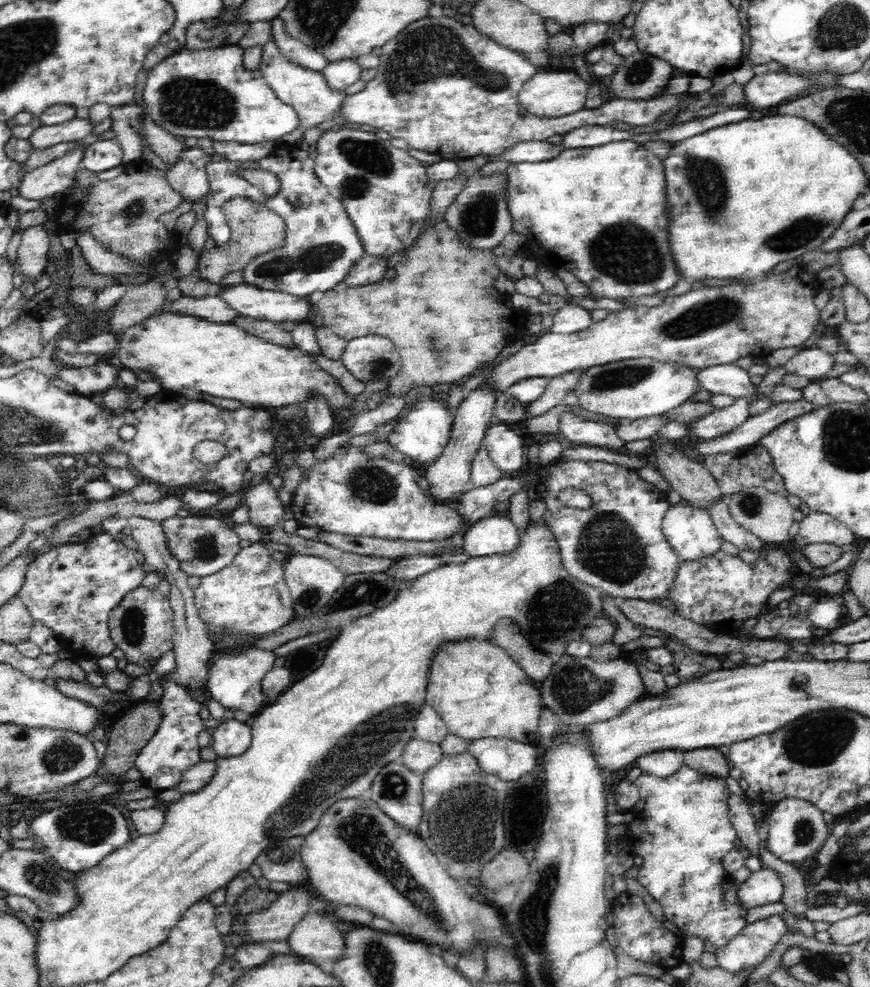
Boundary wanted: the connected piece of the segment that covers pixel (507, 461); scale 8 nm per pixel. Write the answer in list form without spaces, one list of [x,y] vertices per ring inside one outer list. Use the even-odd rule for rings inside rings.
[[[493,418],[486,432],[483,446],[488,451],[489,459],[502,474],[510,474],[526,467],[526,452],[522,438],[512,430],[510,424]]]

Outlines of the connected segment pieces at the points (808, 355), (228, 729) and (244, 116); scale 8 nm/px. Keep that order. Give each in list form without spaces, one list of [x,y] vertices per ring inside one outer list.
[[[817,346],[802,348],[796,356],[790,358],[784,366],[788,375],[805,376],[819,381],[836,363],[836,355],[822,352]]]
[[[235,718],[225,720],[217,728],[212,730],[212,748],[217,758],[228,756],[240,756],[250,748],[252,731],[250,726]]]
[[[238,45],[213,49],[190,50],[180,47],[146,72],[147,81],[142,92],[146,104],[145,115],[180,139],[190,136],[208,137],[218,143],[258,144],[279,142],[284,135],[293,134],[299,125],[297,112],[284,104],[270,88],[260,68],[246,70],[243,65],[244,49]]]

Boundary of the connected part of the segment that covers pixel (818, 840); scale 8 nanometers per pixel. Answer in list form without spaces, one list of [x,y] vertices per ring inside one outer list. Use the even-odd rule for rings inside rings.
[[[786,796],[774,802],[770,805],[766,820],[769,828],[766,840],[768,851],[786,863],[801,863],[816,857],[832,833],[826,825],[827,822],[822,819],[823,813],[808,800],[800,800],[794,796]]]

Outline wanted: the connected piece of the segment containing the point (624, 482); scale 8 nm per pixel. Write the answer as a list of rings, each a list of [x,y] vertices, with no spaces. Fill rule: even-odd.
[[[559,456],[546,467],[546,472],[534,486],[540,501],[546,502],[544,523],[558,541],[559,554],[564,567],[583,583],[607,592],[615,598],[640,600],[666,600],[667,589],[678,572],[679,556],[674,552],[662,530],[663,516],[671,508],[667,492],[642,479],[635,469],[622,464],[590,460],[566,460]],[[573,487],[586,491],[592,499],[588,510],[564,506],[558,499],[562,490]]]

